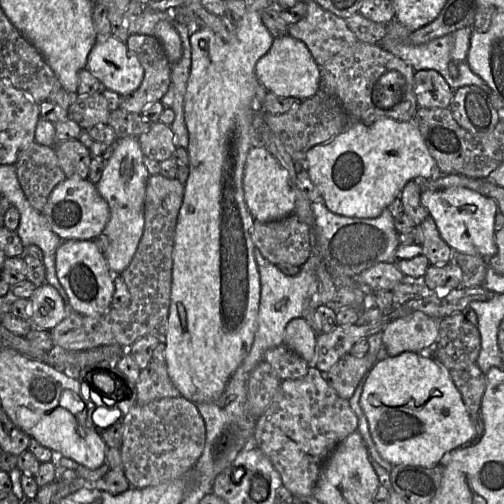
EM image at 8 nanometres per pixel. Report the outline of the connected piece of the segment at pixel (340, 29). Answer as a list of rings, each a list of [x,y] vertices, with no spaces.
[[[314,1],[306,2],[306,16],[289,25],[287,35],[302,41],[315,62],[322,66],[358,40],[344,18],[325,10]]]

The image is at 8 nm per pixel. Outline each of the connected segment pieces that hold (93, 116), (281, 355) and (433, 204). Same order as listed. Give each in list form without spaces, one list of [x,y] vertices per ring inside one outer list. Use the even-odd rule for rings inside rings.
[[[102,93],[78,96],[68,109],[69,118],[79,124],[82,129],[95,125],[107,125],[111,111]]]
[[[284,344],[268,349],[264,361],[270,364],[276,375],[283,381],[306,376],[310,365]]]
[[[455,187],[442,191],[423,190],[421,203],[433,218],[442,239],[453,249],[489,261],[498,249],[495,242],[495,219],[498,206],[490,197],[474,190]]]

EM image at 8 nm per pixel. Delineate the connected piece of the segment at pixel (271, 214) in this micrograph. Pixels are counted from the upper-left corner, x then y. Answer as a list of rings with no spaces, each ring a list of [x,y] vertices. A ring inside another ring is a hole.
[[[262,146],[253,147],[247,157],[243,180],[244,196],[255,222],[281,220],[295,213],[296,193],[289,173]]]

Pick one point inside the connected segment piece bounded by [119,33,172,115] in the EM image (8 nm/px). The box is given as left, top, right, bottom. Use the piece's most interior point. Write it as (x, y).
(157, 69)

